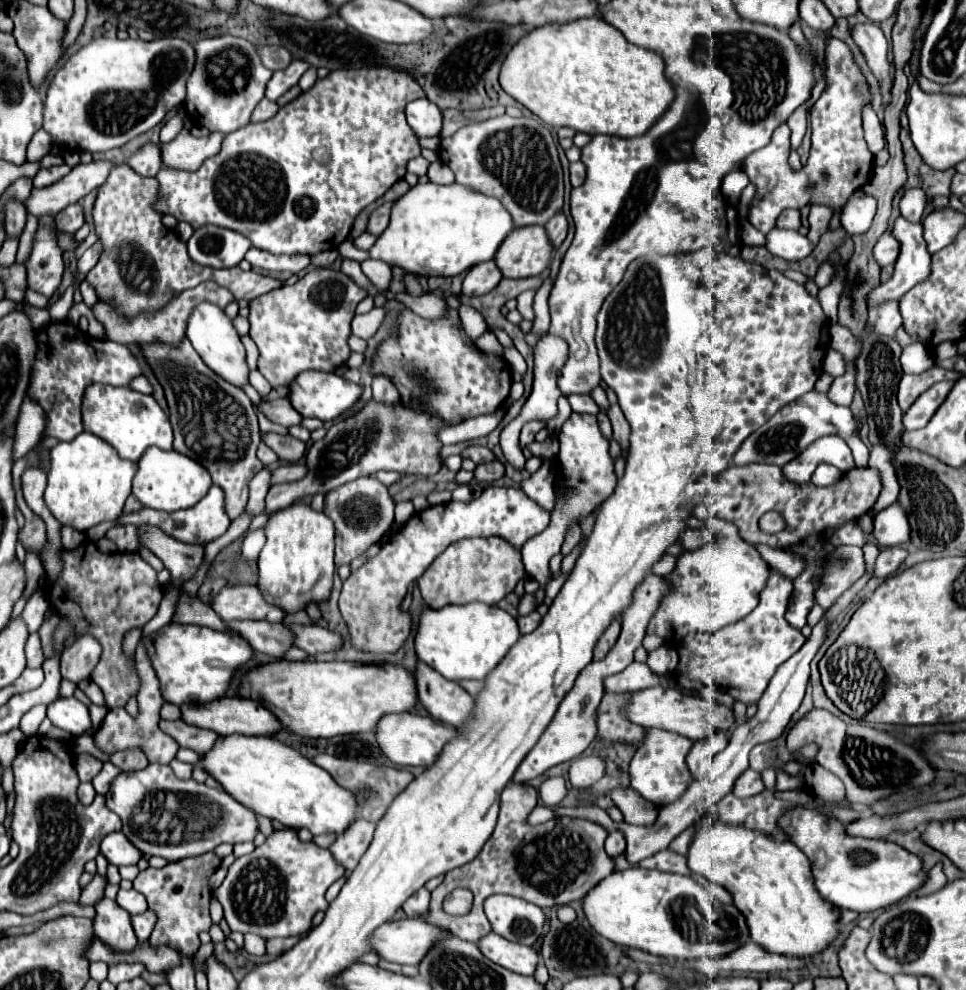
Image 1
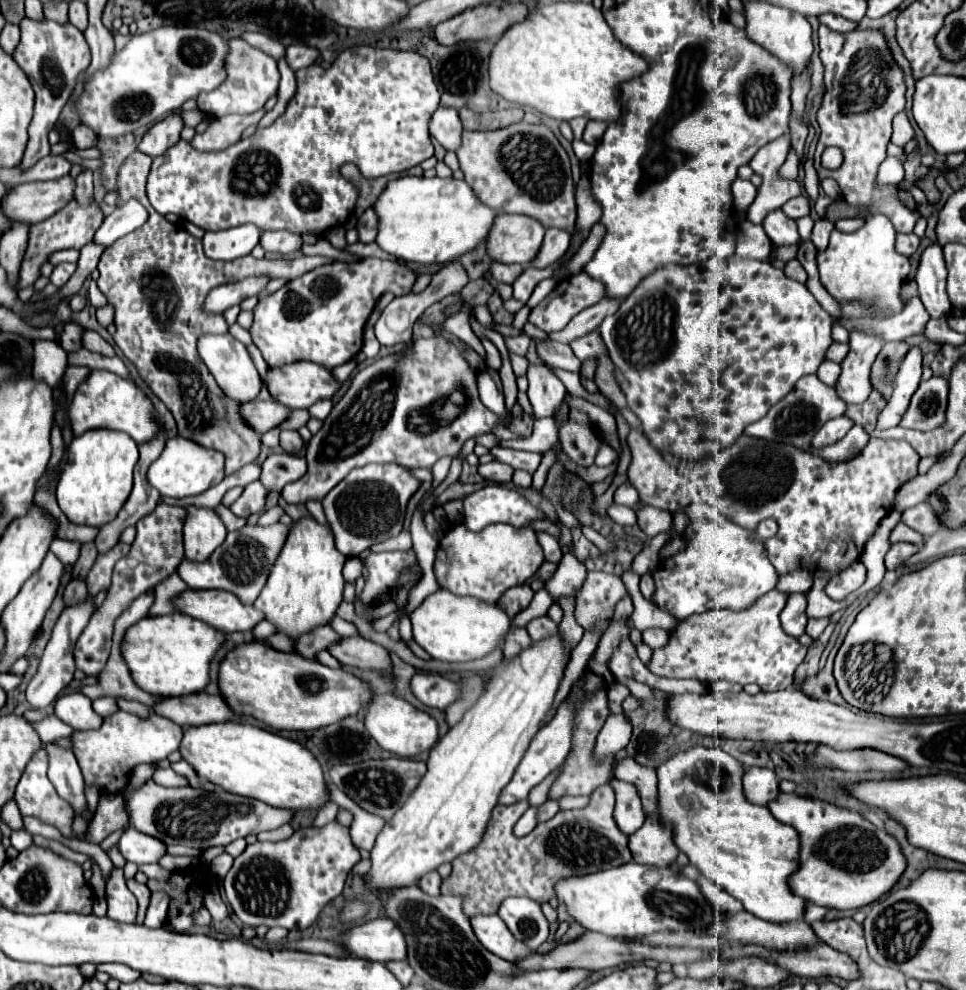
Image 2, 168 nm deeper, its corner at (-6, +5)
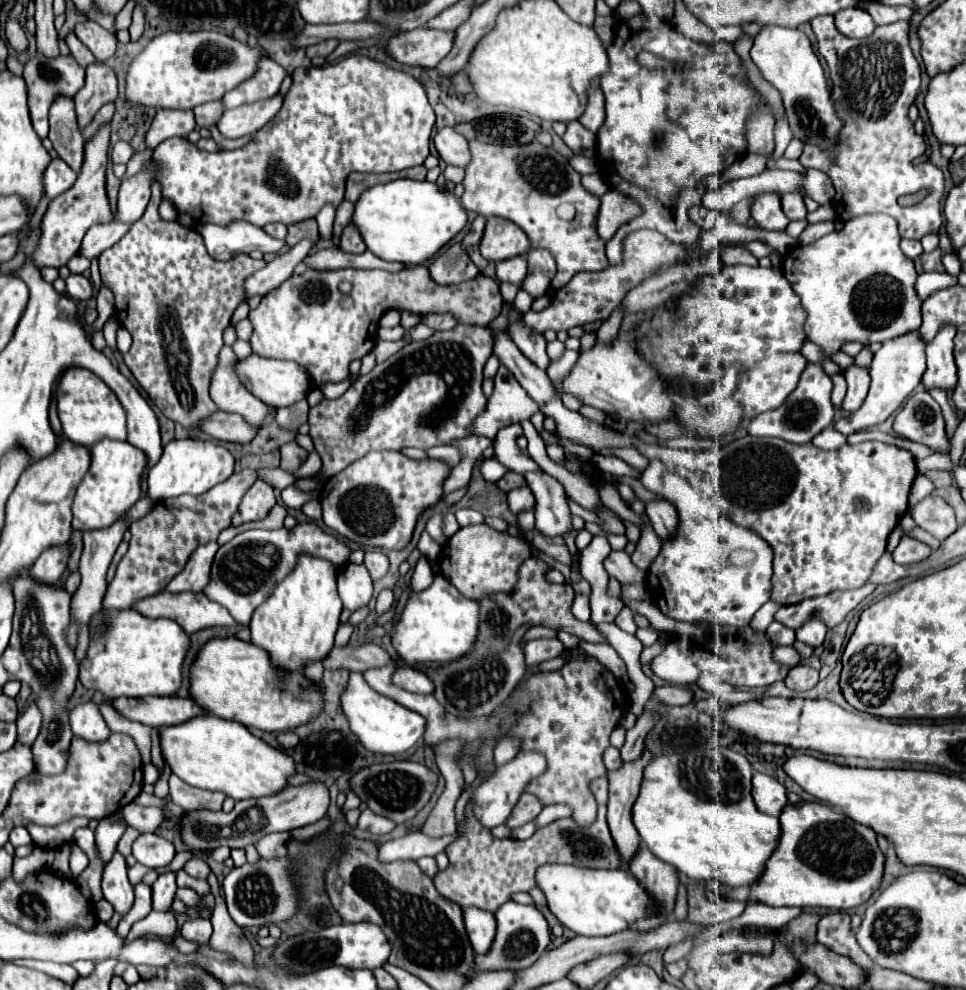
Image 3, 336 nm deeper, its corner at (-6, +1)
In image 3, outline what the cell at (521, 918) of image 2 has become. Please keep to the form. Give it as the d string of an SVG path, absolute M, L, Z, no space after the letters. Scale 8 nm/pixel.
M507 901L505 905L501 905L495 911L495 917L497 917L497 937L495 937L495 943L487 955L477 955L479 971L485 971L485 969L527 969L529 965L533 965L547 949L549 937L551 937L549 925L547 925L545 917L541 915L541 911L537 911L537 907L533 907L533 905L521 905L515 901Z

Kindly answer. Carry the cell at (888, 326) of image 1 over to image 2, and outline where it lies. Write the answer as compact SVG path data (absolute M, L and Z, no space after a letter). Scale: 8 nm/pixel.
M851 331L849 355L841 363L843 371L837 381L837 393L847 405L867 401L869 393L873 391L869 371L881 347L883 341L879 337Z

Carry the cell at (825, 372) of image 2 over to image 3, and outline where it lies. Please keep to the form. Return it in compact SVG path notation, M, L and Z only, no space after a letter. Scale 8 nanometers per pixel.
M833 373L831 375L831 381L833 381L833 395L831 395L831 401L835 407L841 407L843 403L843 397L845 397L845 377L843 373Z

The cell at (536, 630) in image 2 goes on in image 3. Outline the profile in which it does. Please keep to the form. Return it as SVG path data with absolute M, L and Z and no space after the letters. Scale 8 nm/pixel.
M533 639L523 649L527 667L537 665L537 663L547 661L547 659L555 659L563 651L565 651L565 647L563 647L563 643L559 639Z

